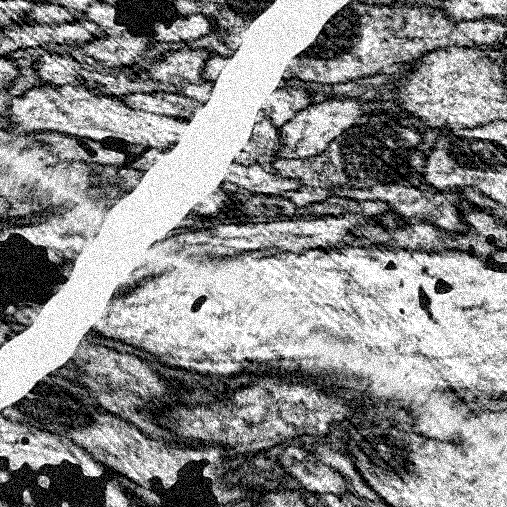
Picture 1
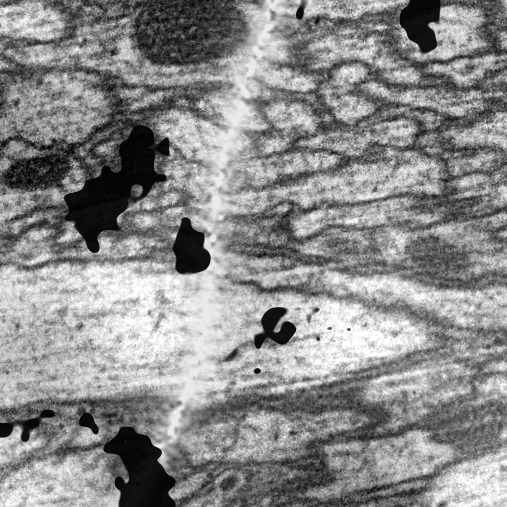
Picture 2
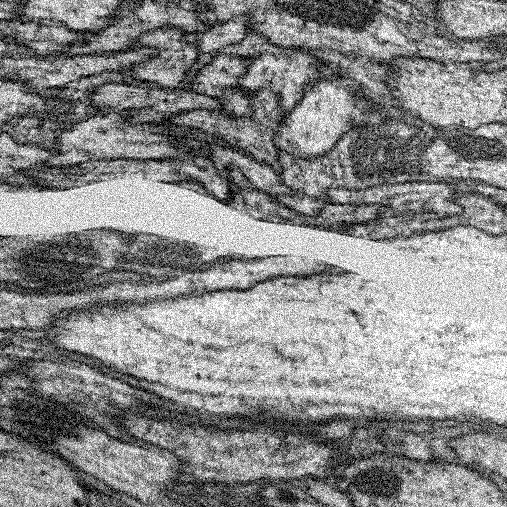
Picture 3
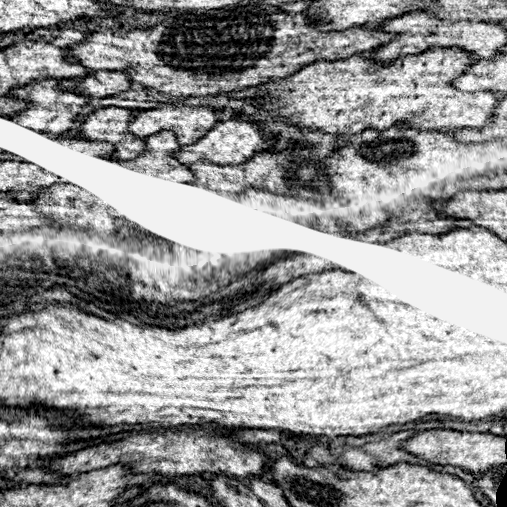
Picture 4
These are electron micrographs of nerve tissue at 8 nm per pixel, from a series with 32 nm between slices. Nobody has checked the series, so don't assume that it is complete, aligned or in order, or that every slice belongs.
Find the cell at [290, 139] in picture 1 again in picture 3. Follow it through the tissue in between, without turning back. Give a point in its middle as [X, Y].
[319, 122]

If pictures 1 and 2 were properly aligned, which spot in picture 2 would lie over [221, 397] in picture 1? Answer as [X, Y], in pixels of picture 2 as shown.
[293, 407]

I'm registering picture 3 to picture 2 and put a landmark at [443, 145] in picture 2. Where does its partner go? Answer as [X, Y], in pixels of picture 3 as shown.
[70, 114]

